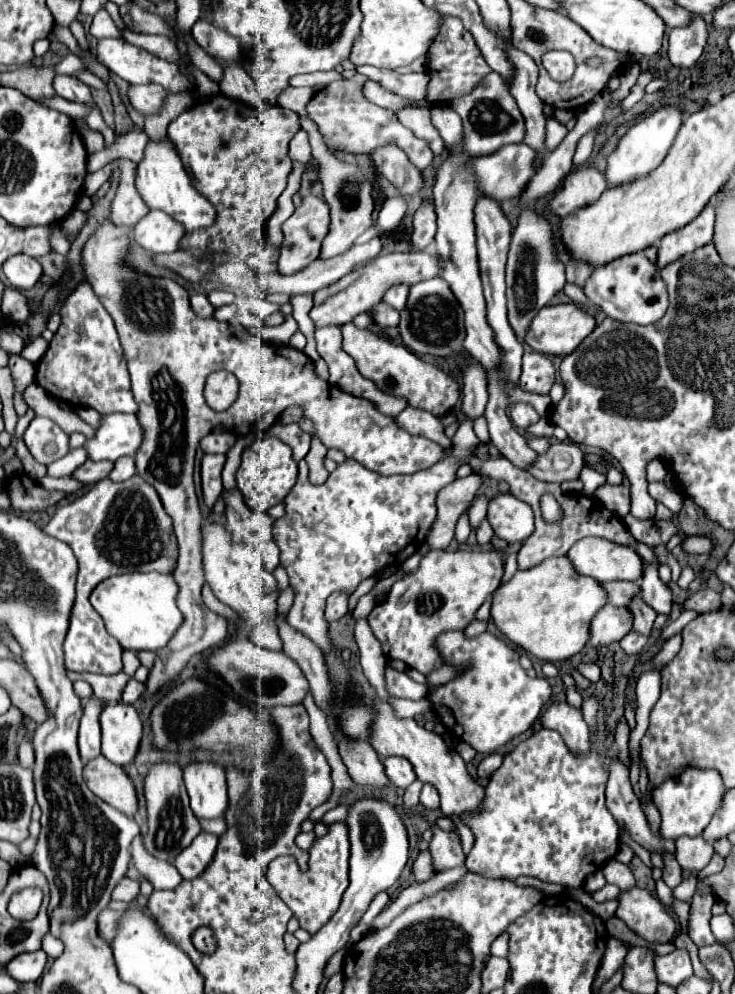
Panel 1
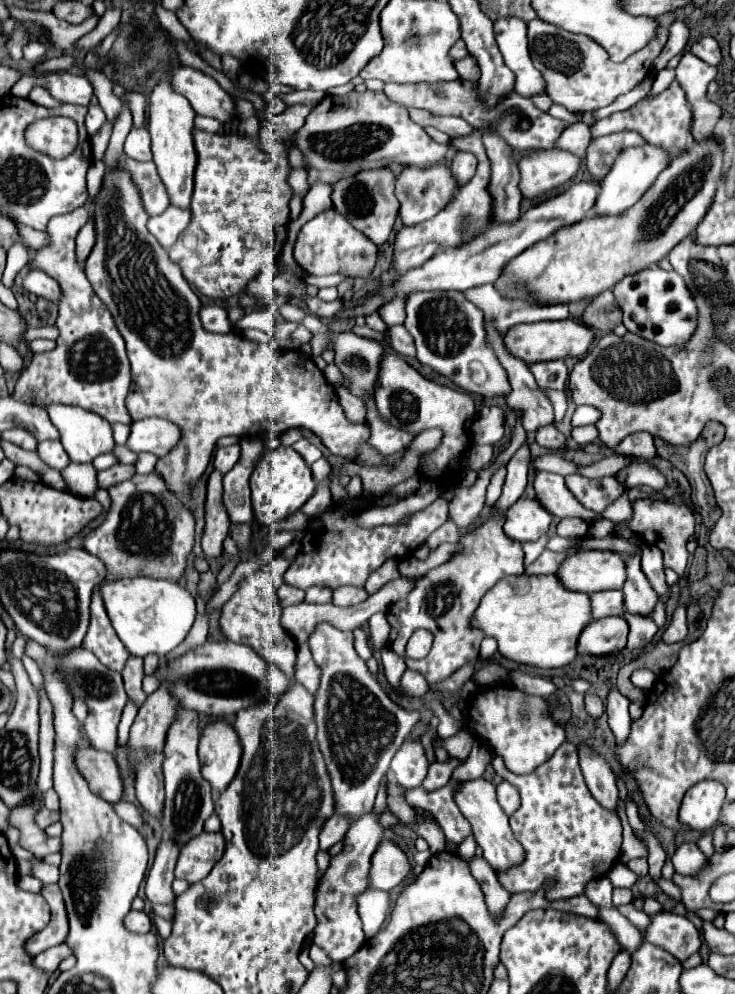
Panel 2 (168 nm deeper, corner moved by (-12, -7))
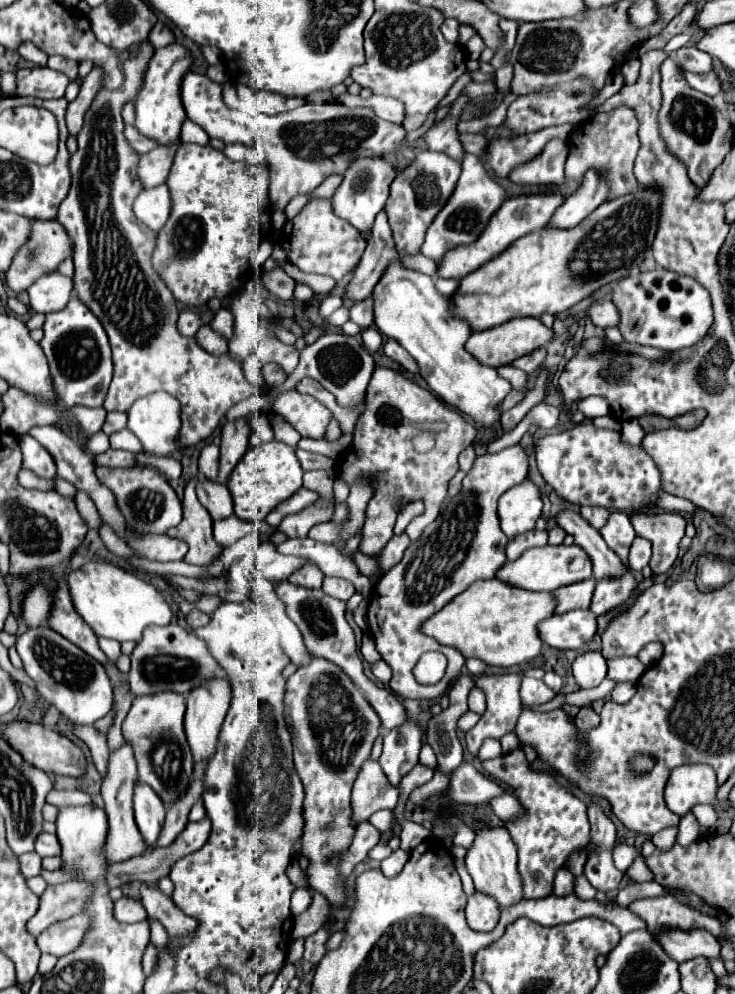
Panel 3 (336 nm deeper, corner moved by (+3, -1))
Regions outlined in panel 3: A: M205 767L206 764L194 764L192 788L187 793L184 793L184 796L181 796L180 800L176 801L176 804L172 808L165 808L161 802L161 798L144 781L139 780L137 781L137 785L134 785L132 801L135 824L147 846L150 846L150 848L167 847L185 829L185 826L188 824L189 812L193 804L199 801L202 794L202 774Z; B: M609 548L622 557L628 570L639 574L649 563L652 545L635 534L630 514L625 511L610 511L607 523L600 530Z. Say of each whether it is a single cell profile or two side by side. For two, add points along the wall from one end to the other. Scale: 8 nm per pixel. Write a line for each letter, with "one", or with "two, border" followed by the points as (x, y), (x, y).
A: two, border (166, 808), (159, 834), (150, 846)
B: two, border (636, 536), (629, 545), (627, 554), (628, 564)

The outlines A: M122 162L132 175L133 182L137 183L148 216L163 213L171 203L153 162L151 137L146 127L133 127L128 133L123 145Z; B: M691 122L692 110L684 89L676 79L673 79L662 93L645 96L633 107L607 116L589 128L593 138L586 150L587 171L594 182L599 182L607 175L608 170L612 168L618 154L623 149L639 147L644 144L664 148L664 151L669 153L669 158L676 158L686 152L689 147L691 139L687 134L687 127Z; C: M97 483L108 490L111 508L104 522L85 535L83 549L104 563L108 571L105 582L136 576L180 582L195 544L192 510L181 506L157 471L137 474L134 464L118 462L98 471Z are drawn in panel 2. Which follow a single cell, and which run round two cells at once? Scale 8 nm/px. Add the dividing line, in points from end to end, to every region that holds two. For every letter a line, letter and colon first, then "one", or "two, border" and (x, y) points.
A: two, border (123, 155), (136, 160), (152, 161)
B: two, border (593, 138), (618, 130), (631, 129), (635, 130), (647, 143)
C: two, border (136, 474), (134, 473), (129, 478), (112, 484), (108, 489)

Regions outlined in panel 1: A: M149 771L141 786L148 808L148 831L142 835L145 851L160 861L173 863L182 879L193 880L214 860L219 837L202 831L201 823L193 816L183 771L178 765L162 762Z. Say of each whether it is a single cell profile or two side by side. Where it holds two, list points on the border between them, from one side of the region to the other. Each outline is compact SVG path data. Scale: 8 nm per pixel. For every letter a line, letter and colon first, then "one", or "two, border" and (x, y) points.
A: two, border (201, 830), (172, 860), (173, 862)

